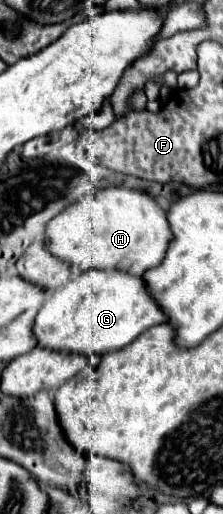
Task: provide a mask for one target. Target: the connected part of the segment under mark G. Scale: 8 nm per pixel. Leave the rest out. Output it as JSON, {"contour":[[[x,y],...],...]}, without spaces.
{"contour":[[[88,269],[56,289],[40,307],[34,319],[34,339],[42,349],[78,355],[102,355],[122,349],[142,331],[164,323],[166,317],[148,295],[142,277],[132,277],[116,269]]]}

